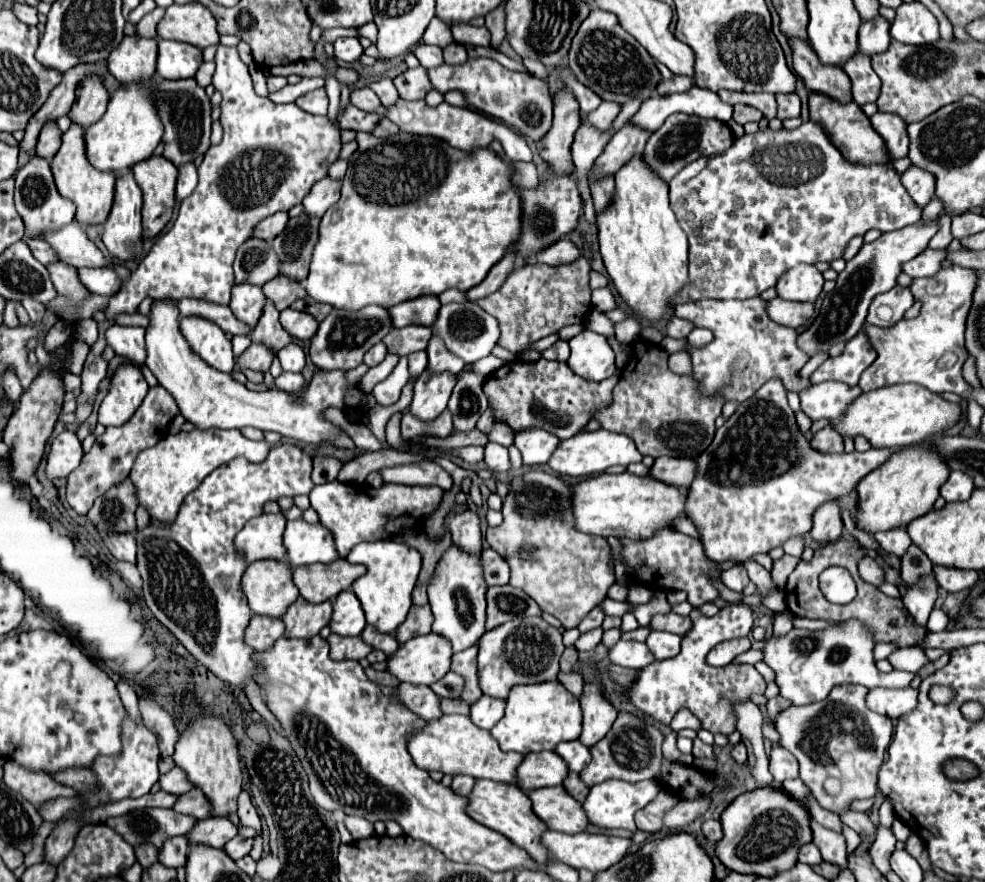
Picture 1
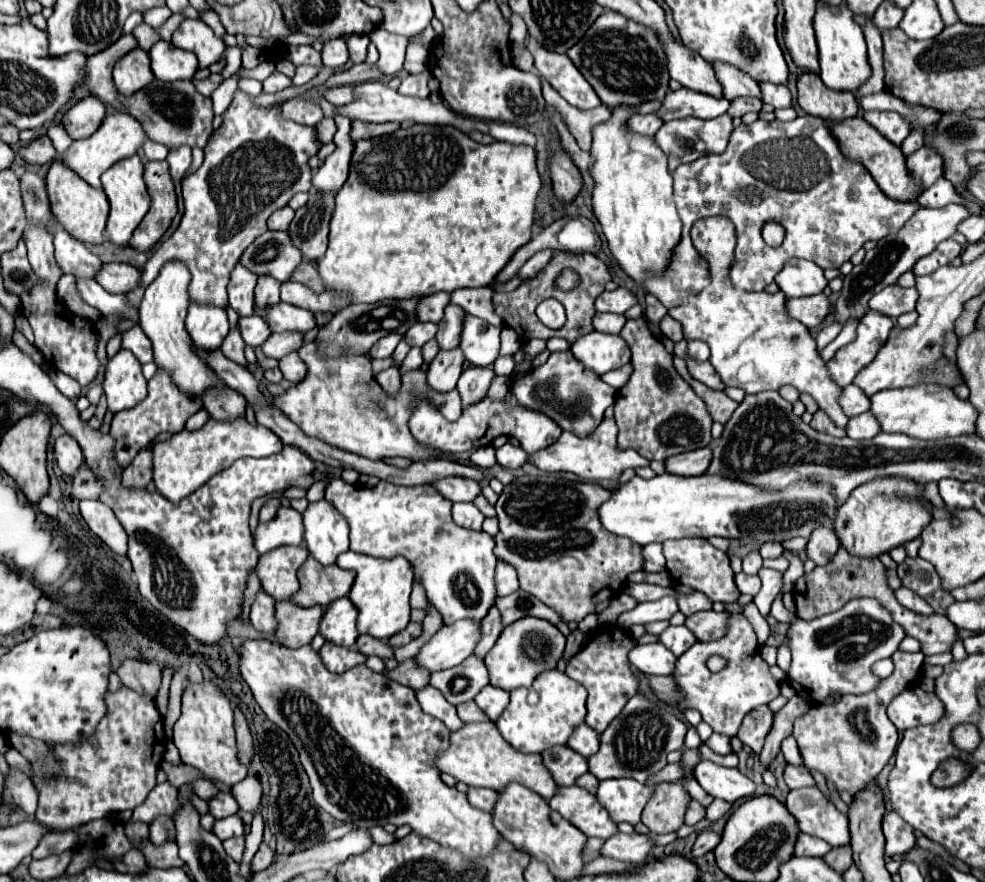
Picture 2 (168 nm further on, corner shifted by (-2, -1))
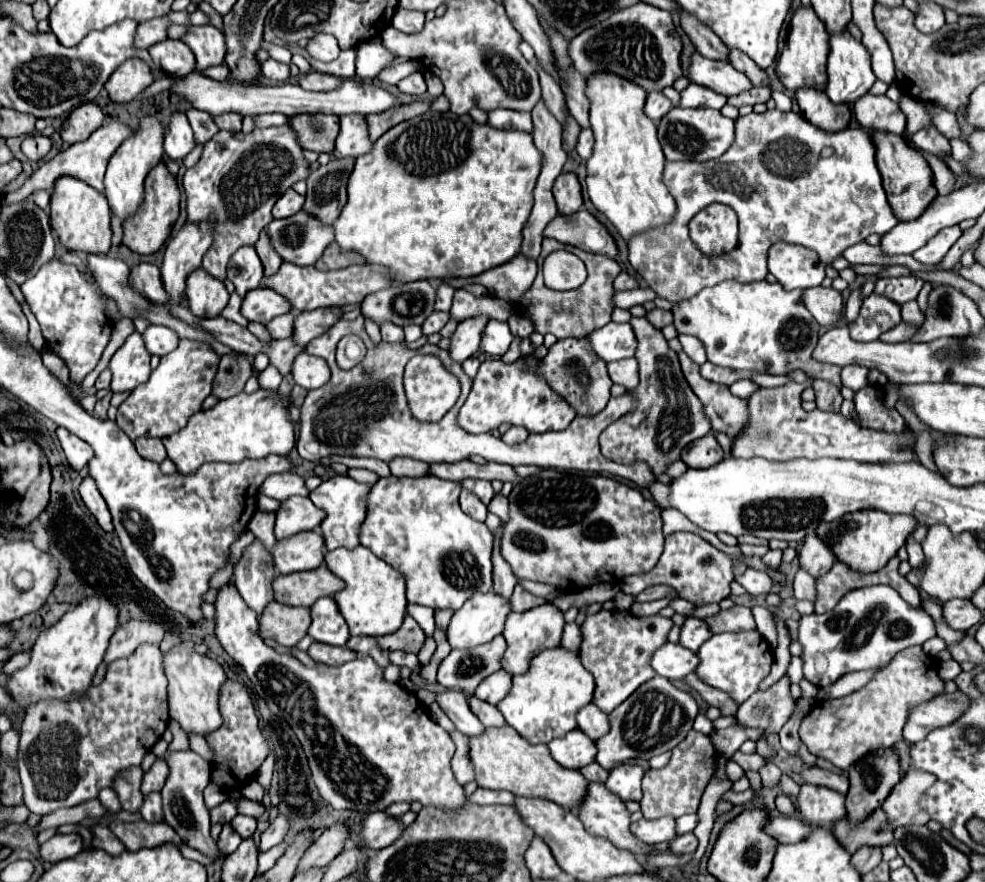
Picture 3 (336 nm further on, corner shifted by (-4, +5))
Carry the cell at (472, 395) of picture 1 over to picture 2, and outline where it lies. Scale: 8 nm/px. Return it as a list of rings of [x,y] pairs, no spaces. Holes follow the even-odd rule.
[[[490,367],[464,369],[458,379],[458,387],[456,387],[462,397],[462,407],[468,407],[468,405],[480,401],[488,393],[492,377],[494,377],[494,371]]]

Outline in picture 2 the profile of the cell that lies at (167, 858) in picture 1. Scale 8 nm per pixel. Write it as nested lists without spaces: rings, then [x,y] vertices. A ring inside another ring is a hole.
[[[156,817],[150,823],[150,841],[154,845],[162,845],[164,841],[172,841],[172,839],[176,839],[176,831],[172,829],[170,817]]]

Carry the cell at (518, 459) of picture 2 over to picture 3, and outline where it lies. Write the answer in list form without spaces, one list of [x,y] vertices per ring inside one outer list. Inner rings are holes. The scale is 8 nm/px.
[[[510,427],[510,431],[502,435],[502,441],[504,441],[506,445],[518,445],[518,443],[524,443],[528,435],[530,435],[530,433],[528,433],[524,427]]]

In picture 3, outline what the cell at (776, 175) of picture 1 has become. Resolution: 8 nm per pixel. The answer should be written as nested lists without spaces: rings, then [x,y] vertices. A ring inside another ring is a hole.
[[[778,109],[738,117],[736,139],[720,159],[712,159],[706,163],[666,163],[664,183],[676,199],[678,211],[672,223],[668,223],[666,227],[632,237],[628,243],[628,261],[658,297],[672,303],[690,299],[700,289],[716,285],[722,279],[736,279],[742,283],[762,281],[768,275],[768,249],[776,241],[810,247],[818,253],[824,265],[832,265],[832,261],[840,257],[848,247],[864,241],[872,233],[884,235],[900,223],[886,199],[874,153],[874,143],[866,129],[844,129],[832,133],[808,123],[800,113],[782,113]],[[710,203],[730,205],[738,213],[740,221],[738,247],[732,253],[716,259],[708,259],[706,255],[702,255],[688,237],[688,213],[698,213]]]

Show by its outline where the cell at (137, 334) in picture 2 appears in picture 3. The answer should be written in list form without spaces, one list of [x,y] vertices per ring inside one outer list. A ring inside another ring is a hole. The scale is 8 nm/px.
[[[148,325],[146,331],[142,333],[142,341],[146,345],[146,349],[150,351],[150,355],[166,355],[170,351],[176,349],[178,345],[178,335],[174,331],[170,331],[168,327],[162,325]]]

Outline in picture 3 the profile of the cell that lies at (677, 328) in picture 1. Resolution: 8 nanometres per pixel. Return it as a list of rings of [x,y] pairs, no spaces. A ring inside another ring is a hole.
[[[654,309],[654,311],[650,311],[646,317],[648,317],[648,321],[650,321],[656,329],[662,329],[662,327],[666,327],[666,325],[670,325],[670,323],[674,321],[672,311],[664,311],[664,309]]]

